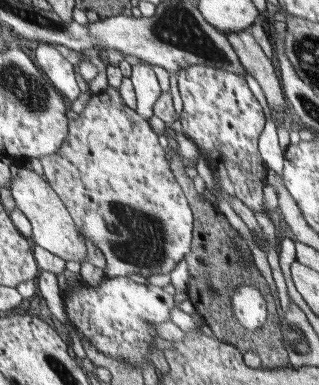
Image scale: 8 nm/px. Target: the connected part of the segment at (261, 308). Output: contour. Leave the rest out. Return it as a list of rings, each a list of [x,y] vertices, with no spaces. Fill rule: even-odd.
[[[242,285],[233,297],[234,312],[240,324],[253,332],[264,327],[268,319],[268,301],[262,291],[252,285]]]

